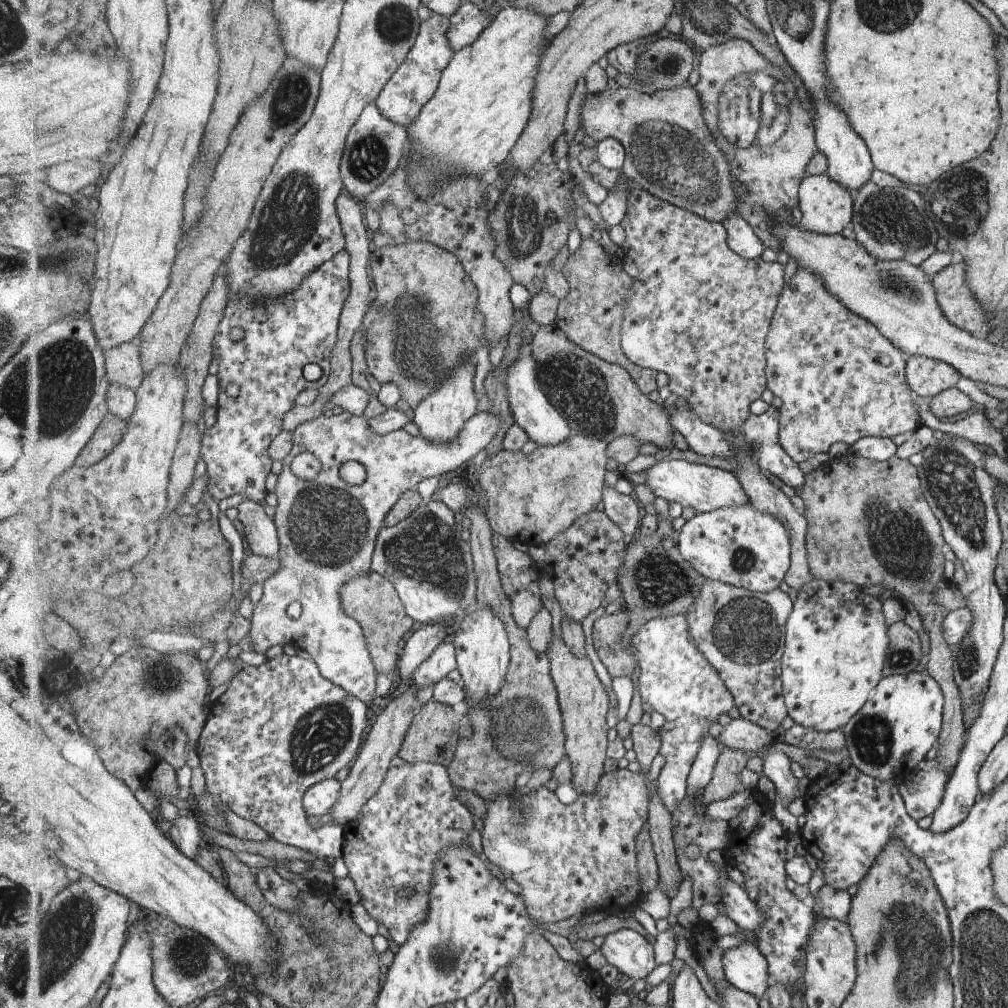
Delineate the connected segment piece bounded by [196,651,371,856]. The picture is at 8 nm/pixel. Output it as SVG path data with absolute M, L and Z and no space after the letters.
M299 651L291 656L281 653L272 659L268 659L261 665L247 665L234 676L228 689L213 701L210 714L208 714L206 725L196 748L201 762L201 769L205 772L207 791L219 795L223 799L224 804L227 804L235 814L247 820L252 820L275 840L297 846L313 853L315 856L316 854L321 854L321 850L319 850L319 840L321 838L315 834L317 830L309 822L309 814L304 805L304 796L313 785L337 776L337 772L343 770L345 766L350 768L351 764L359 756L364 744L363 732L367 728L370 715L369 706L365 704L365 701L349 694L342 686L326 679L319 666L317 666L316 661L313 658L303 658L302 652L301 656Z

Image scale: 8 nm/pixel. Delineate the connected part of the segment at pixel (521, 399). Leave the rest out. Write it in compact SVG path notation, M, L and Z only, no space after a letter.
M528 347L522 348L519 357L509 368L506 378L507 400L516 424L521 427L529 439L539 446L558 445L573 436L573 427L564 414L545 396L538 381L537 361Z

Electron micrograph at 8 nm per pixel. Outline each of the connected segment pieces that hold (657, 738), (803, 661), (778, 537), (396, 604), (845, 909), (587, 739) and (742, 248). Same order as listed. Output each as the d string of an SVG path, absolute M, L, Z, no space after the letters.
M631 724L629 734L632 745L635 744L635 752L639 754L639 760L643 768L651 768L653 760L660 754L660 748L664 743L664 736L653 730L653 727L645 724Z
M814 578L797 592L792 613L786 622L785 652L782 659L784 697L790 718L818 731L831 732L845 728L865 706L873 688L880 682L881 668L887 650L883 612L879 597L870 596L861 585Z
M753 504L720 508L708 513L697 513L681 528L678 543L682 555L694 564L703 576L750 591L770 593L778 589L792 563L792 540L786 526L773 515L756 509Z
M371 570L371 572L352 578L344 584L341 591L341 600L344 611L355 620L360 621L363 628L363 636L367 642L369 656L375 664L375 670L378 674L387 677L391 676L393 685L397 686L401 678L397 675L401 656L398 656L398 642L405 638L405 634L415 626L415 619L409 616L405 605L399 596L395 585L382 574Z
M825 883L816 894L813 906L817 917L847 921L852 907L852 896L846 890Z
M561 635L552 636L548 658L552 664L554 678L562 715L564 716L564 731L566 734L566 754L572 760L574 780L572 786L581 792L593 794L597 792L600 780L605 774L603 766L607 762L607 730L611 723L607 714L611 710L611 698L599 680L595 666L587 655L578 657L574 650L565 642Z
M737 214L731 215L722 222L728 232L728 245L744 259L761 258L766 246L757 238L755 230L747 220Z

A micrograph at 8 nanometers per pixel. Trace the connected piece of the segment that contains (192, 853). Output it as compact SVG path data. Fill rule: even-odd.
M195 814L188 816L177 816L172 821L172 826L169 830L170 838L189 858L195 858L199 847L203 843L201 821Z

